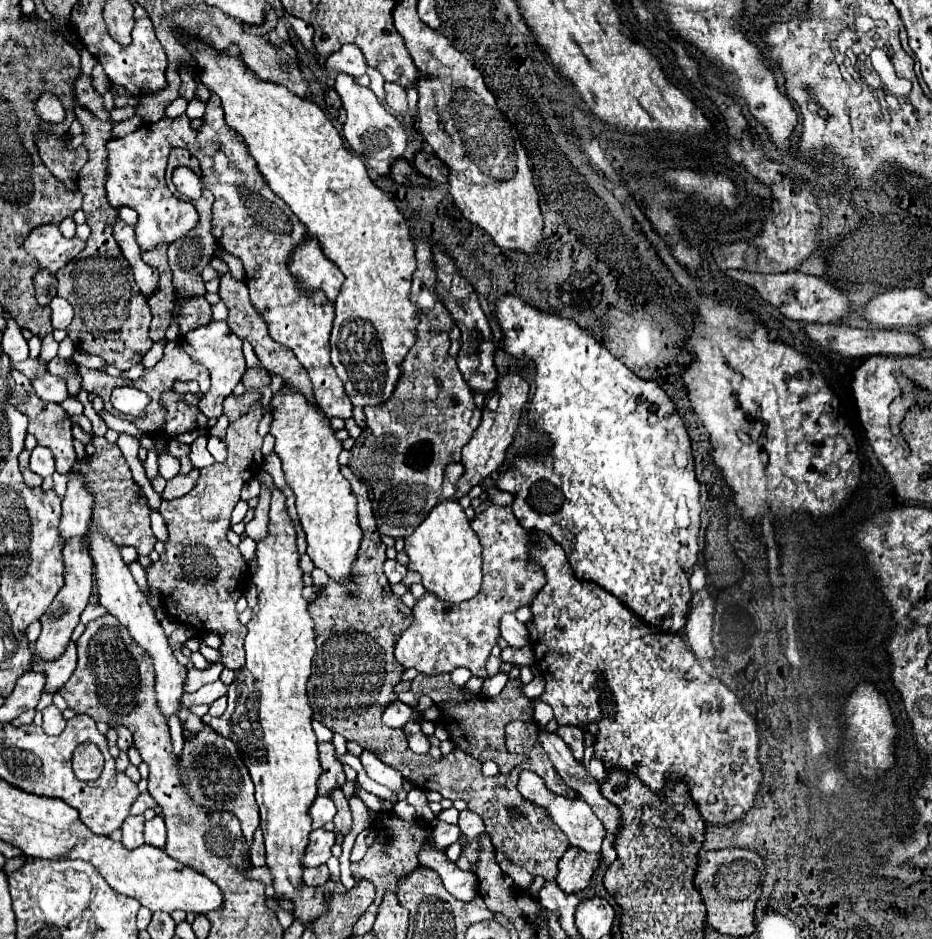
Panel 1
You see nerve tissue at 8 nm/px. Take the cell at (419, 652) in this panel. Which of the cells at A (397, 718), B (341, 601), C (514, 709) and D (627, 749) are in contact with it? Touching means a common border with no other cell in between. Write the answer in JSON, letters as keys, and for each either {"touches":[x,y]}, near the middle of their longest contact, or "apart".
{"A":"apart","B":{"touches":[397,641]},"C":{"touches":[434,674]},"D":{"touches":[539,566]}}

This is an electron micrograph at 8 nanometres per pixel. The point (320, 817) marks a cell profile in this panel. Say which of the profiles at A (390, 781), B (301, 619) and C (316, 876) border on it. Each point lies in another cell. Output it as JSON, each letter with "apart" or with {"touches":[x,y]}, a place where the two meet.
{"A":"apart","B":{"touches":[309,813]},"C":"apart"}

